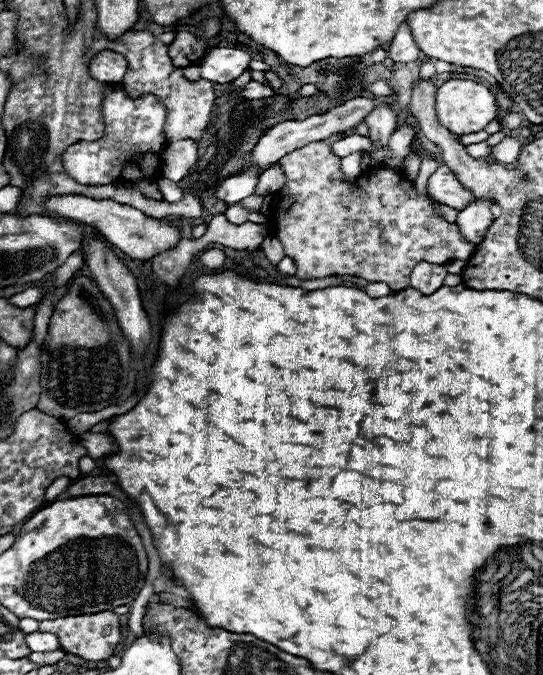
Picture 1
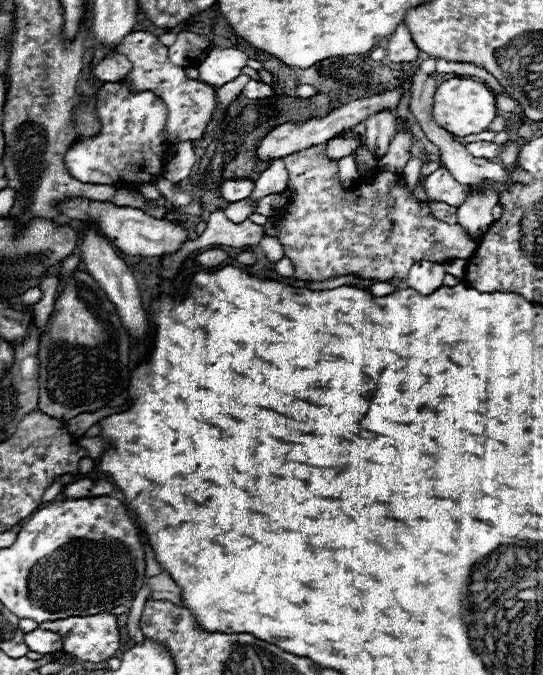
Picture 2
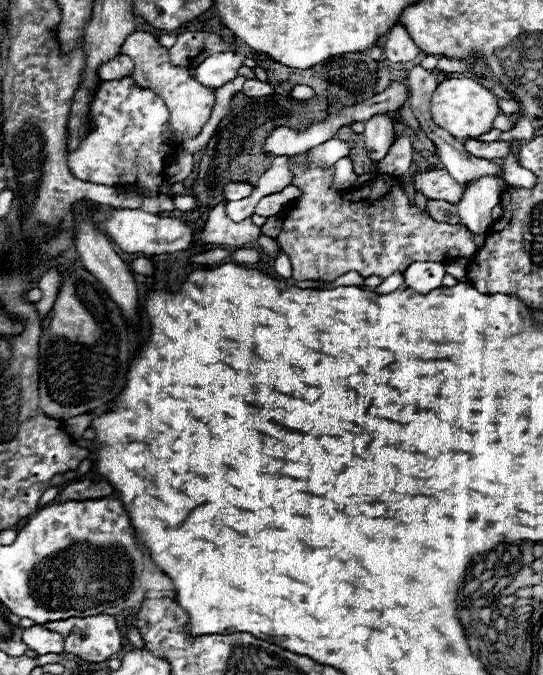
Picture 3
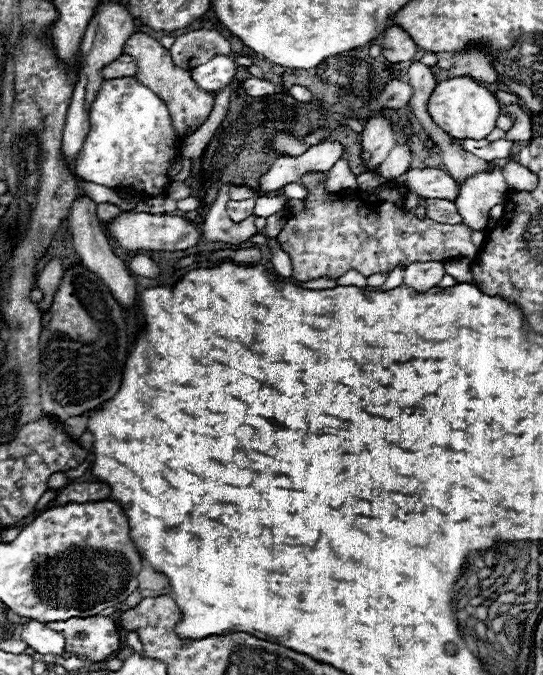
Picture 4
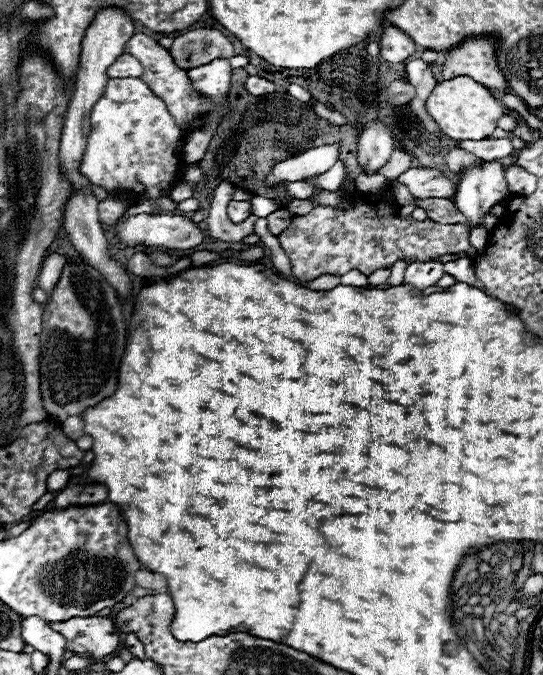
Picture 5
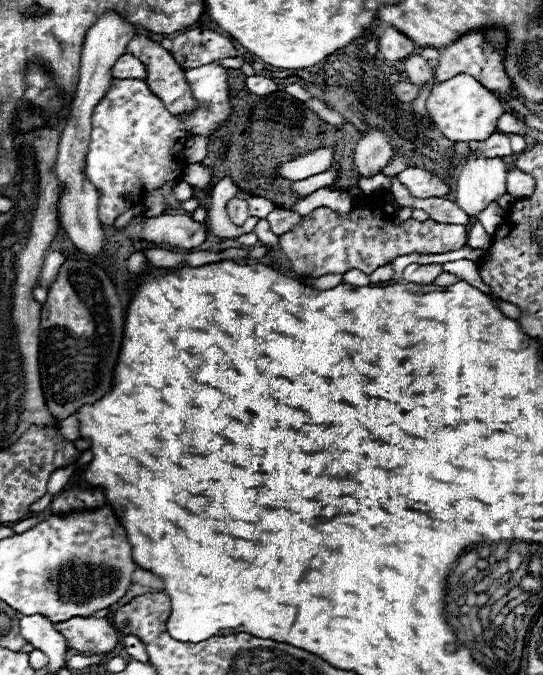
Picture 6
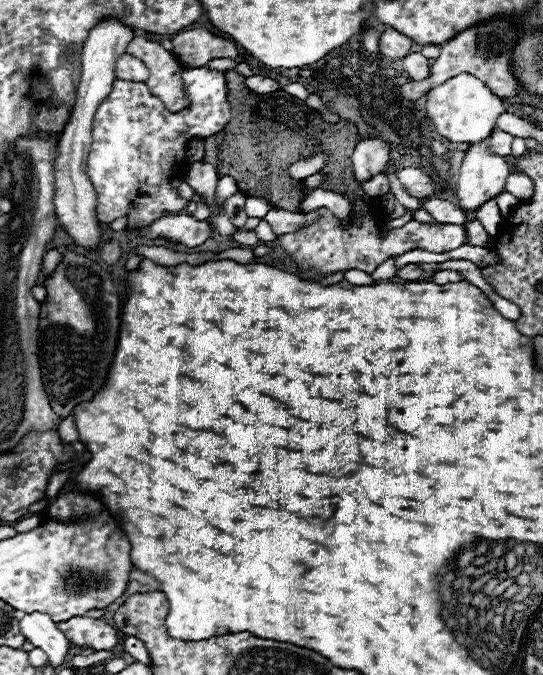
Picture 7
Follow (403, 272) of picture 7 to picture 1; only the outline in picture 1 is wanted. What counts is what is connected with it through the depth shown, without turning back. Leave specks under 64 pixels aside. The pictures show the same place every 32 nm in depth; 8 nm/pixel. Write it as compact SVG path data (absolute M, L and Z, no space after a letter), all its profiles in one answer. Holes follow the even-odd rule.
M420 262L410 272L410 288L416 288L422 294L432 294L442 286L446 274L448 272L446 272L444 266Z

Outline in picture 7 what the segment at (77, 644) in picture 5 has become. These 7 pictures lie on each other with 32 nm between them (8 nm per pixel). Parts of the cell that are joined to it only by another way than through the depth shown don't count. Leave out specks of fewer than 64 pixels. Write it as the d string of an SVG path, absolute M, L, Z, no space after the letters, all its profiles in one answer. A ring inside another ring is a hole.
M76 616L68 622L60 622L58 626L60 630L64 630L64 634L68 634L70 644L74 646L88 646L92 650L112 650L118 644L116 630L102 618Z

